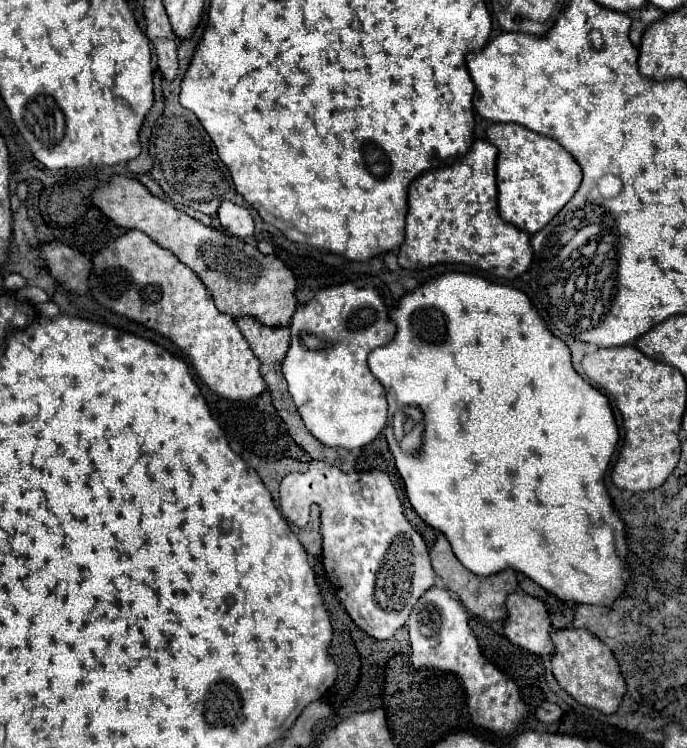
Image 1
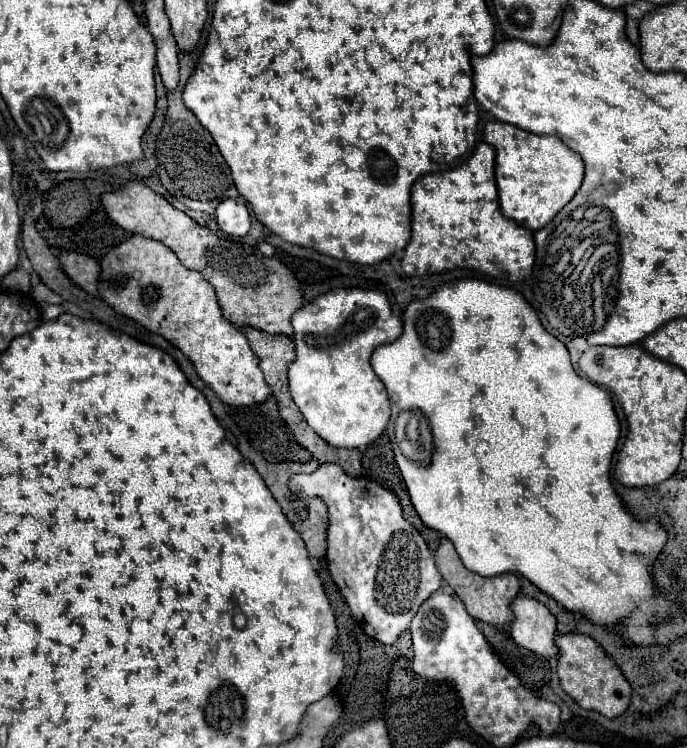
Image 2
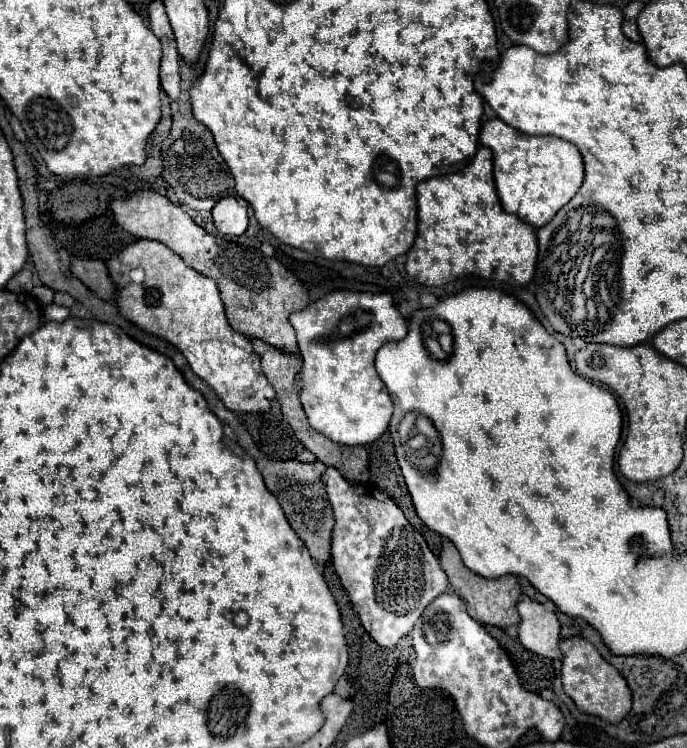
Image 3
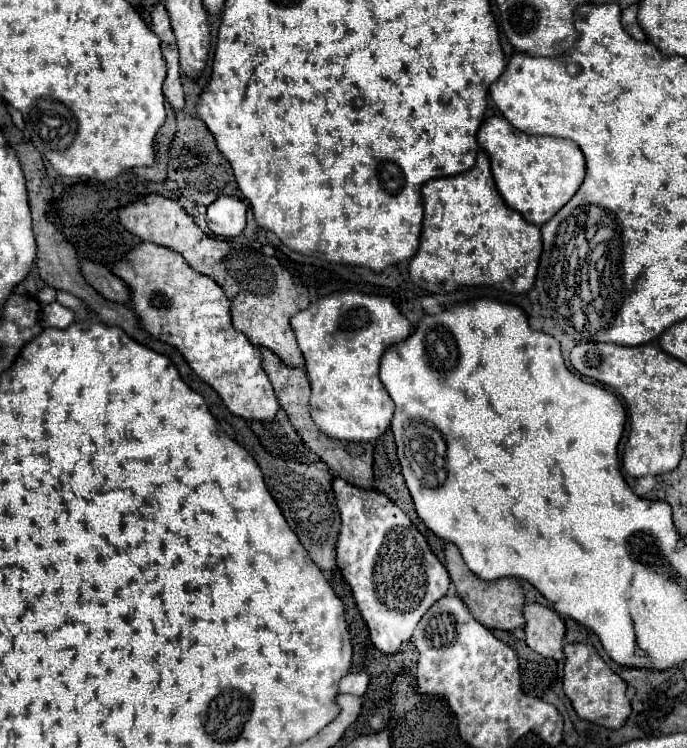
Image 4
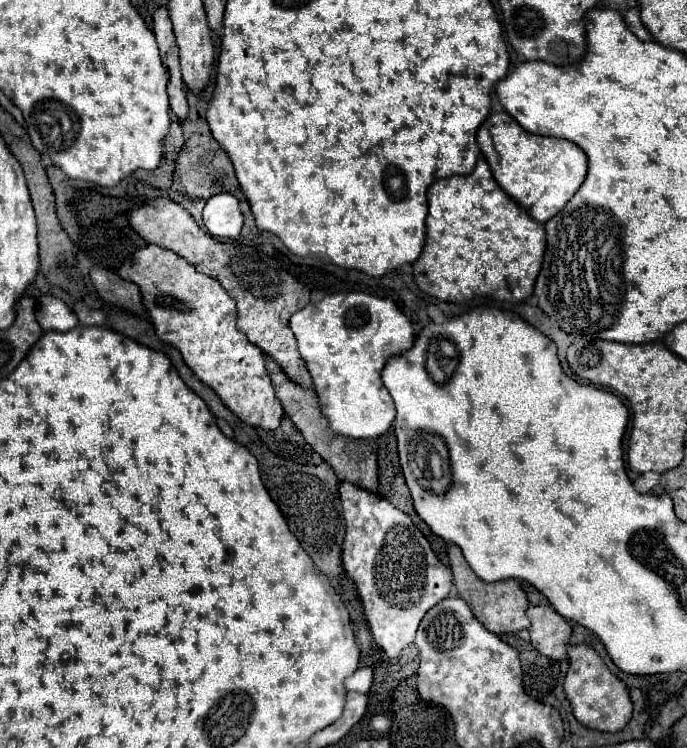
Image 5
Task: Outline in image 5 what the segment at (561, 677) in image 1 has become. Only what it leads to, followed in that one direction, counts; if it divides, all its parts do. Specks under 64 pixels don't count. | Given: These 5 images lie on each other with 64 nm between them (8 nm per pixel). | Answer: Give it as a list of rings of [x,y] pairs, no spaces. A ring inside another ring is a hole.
[[[586,644],[570,646],[568,656],[570,656],[570,668],[564,680],[564,692],[576,720],[590,730],[600,730],[600,732],[622,730],[632,718],[632,702],[628,696],[628,686],[608,670],[608,666],[596,654],[594,648]]]

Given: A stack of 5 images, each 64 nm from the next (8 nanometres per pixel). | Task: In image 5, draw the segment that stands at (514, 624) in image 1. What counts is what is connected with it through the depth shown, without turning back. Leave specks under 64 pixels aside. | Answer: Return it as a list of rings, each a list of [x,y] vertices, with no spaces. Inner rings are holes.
[[[530,606],[526,614],[532,622],[532,646],[552,660],[568,660],[566,648],[572,626],[552,606]]]

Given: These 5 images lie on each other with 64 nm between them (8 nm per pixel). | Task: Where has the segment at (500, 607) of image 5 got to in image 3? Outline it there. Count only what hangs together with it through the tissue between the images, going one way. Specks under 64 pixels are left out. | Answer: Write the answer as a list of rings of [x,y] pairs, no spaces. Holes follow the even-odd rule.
[[[450,540],[442,542],[442,552],[440,552],[440,564],[452,584],[452,588],[456,590],[456,594],[466,602],[468,606],[468,614],[478,620],[480,624],[490,624],[490,626],[498,626],[498,628],[508,628],[508,626],[516,626],[520,624],[520,614],[516,610],[516,604],[522,596],[520,592],[520,584],[518,578],[514,576],[502,576],[502,578],[482,578],[478,574],[474,574],[472,570],[468,570],[456,550],[456,546]]]

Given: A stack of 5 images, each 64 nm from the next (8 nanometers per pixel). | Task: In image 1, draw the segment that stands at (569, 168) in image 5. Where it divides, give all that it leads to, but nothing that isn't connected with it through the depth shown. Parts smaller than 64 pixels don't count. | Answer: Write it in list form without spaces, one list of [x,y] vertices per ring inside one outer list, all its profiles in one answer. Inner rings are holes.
[[[492,124],[486,130],[486,138],[498,148],[496,180],[500,216],[528,234],[542,230],[576,194],[582,182],[580,164],[554,138],[518,124]]]

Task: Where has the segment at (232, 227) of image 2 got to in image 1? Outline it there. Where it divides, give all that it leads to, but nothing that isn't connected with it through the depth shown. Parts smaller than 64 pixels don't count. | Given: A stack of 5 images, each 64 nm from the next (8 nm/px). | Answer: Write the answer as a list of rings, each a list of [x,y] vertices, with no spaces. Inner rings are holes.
[[[222,202],[220,208],[218,208],[218,220],[220,220],[220,226],[232,234],[232,236],[238,236],[238,238],[244,238],[244,236],[250,236],[254,232],[254,220],[250,216],[250,212],[244,208],[244,206],[238,206],[234,202]]]

